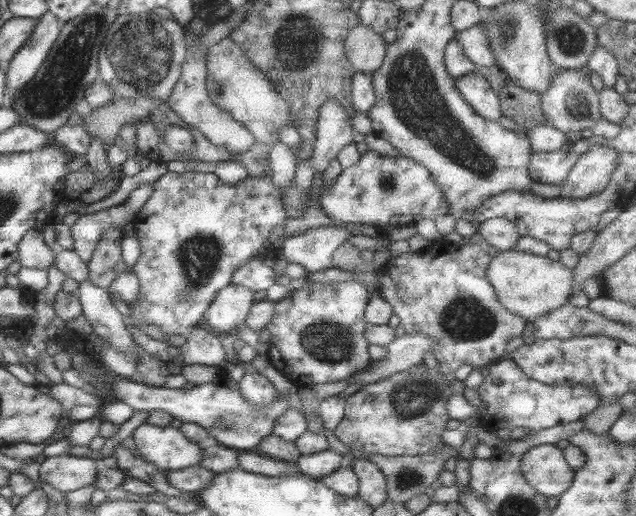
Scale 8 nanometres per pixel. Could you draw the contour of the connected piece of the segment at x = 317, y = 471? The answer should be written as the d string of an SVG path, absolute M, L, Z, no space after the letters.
M324 450L315 454L299 455L294 463L300 474L319 480L340 467L346 467L349 462L335 452Z

